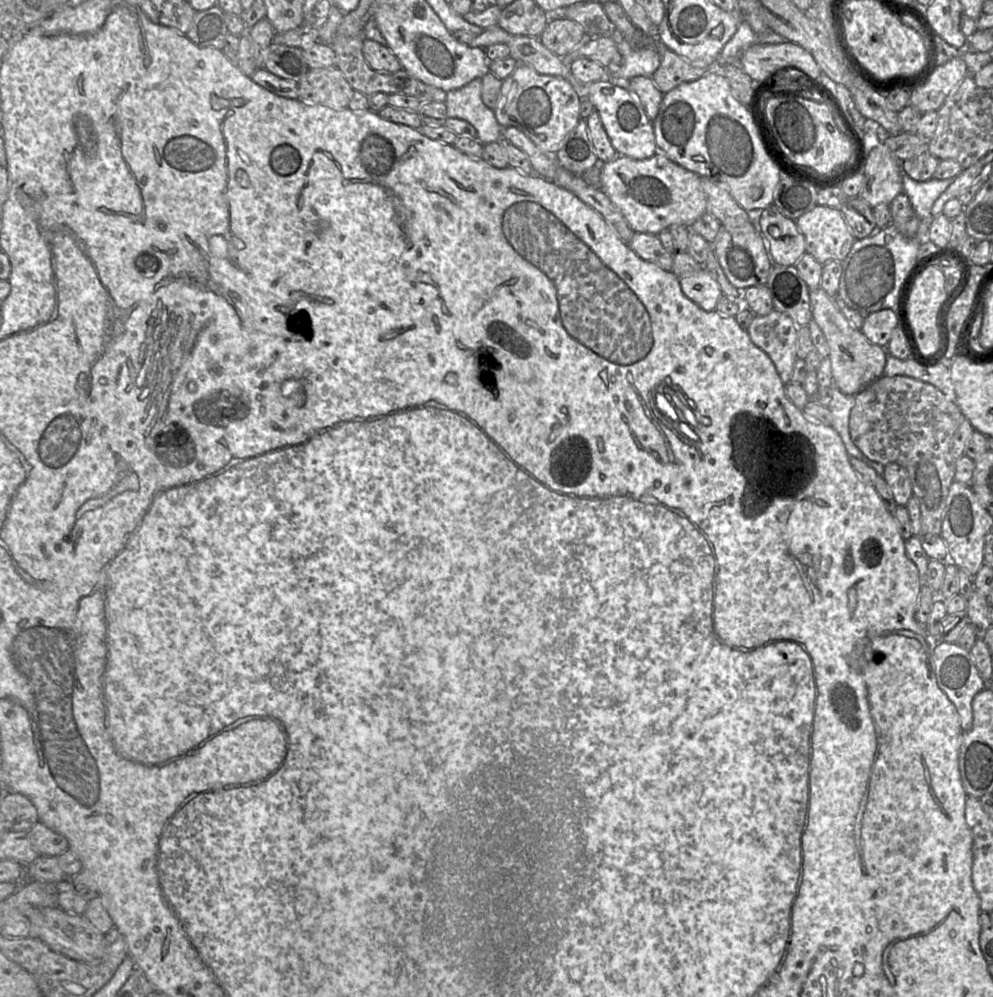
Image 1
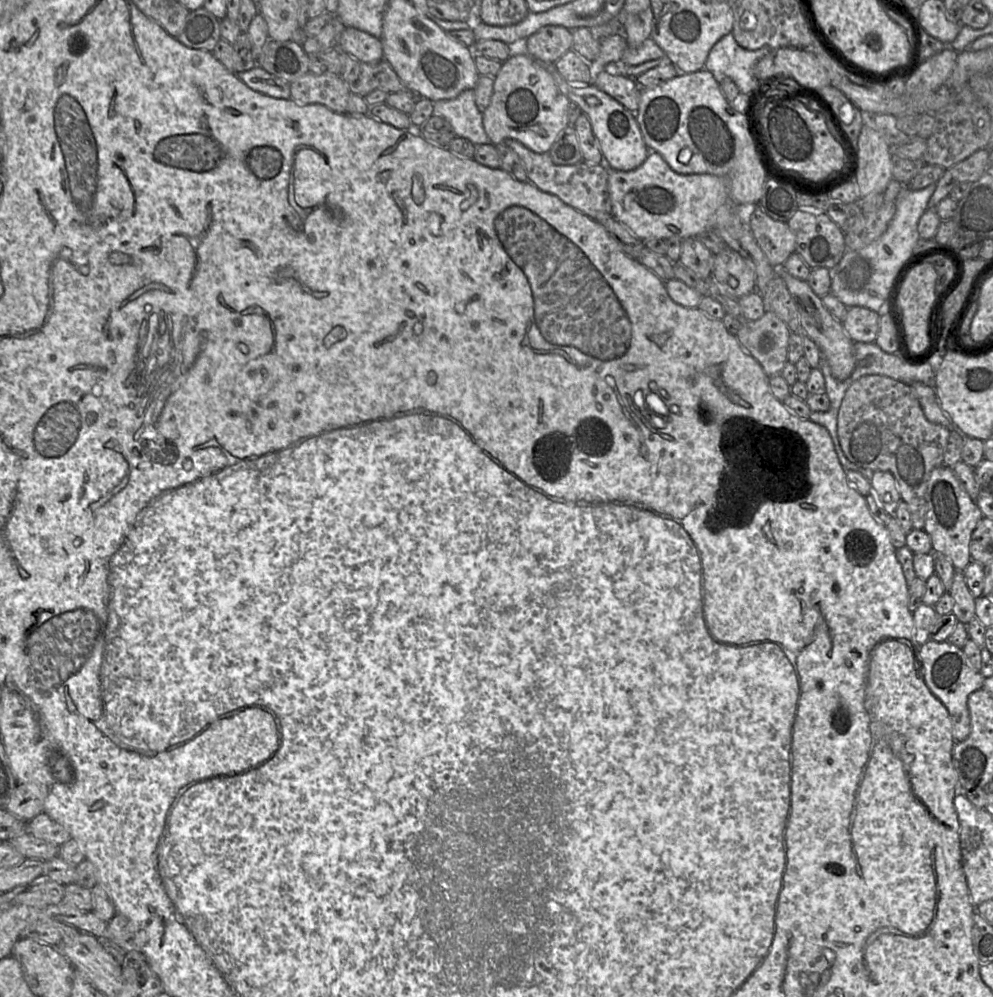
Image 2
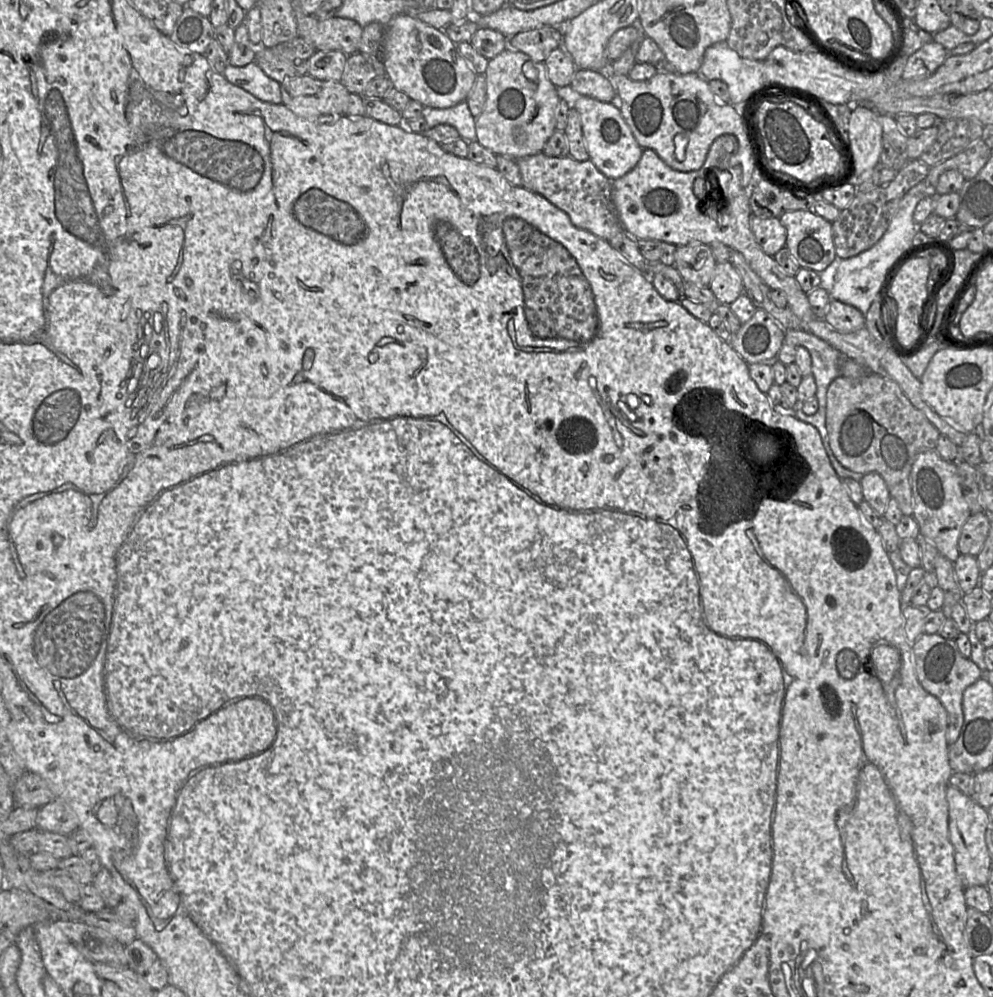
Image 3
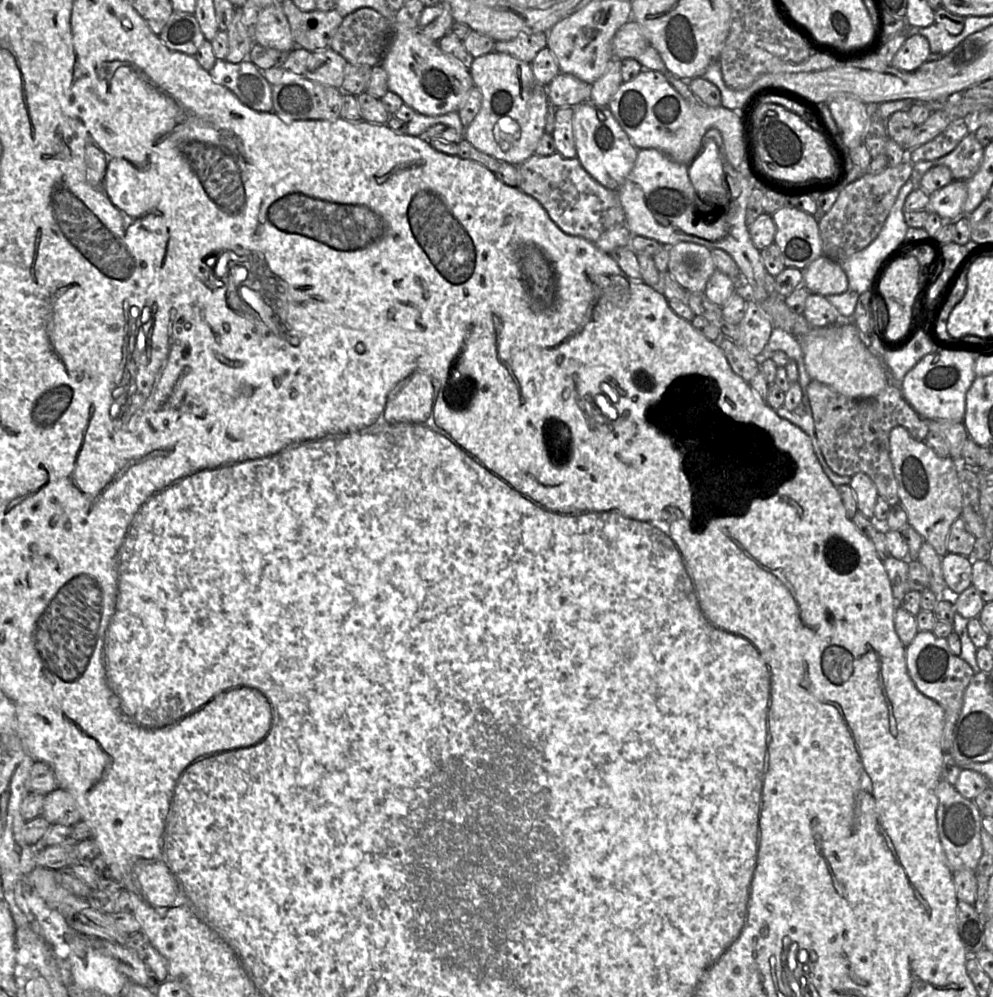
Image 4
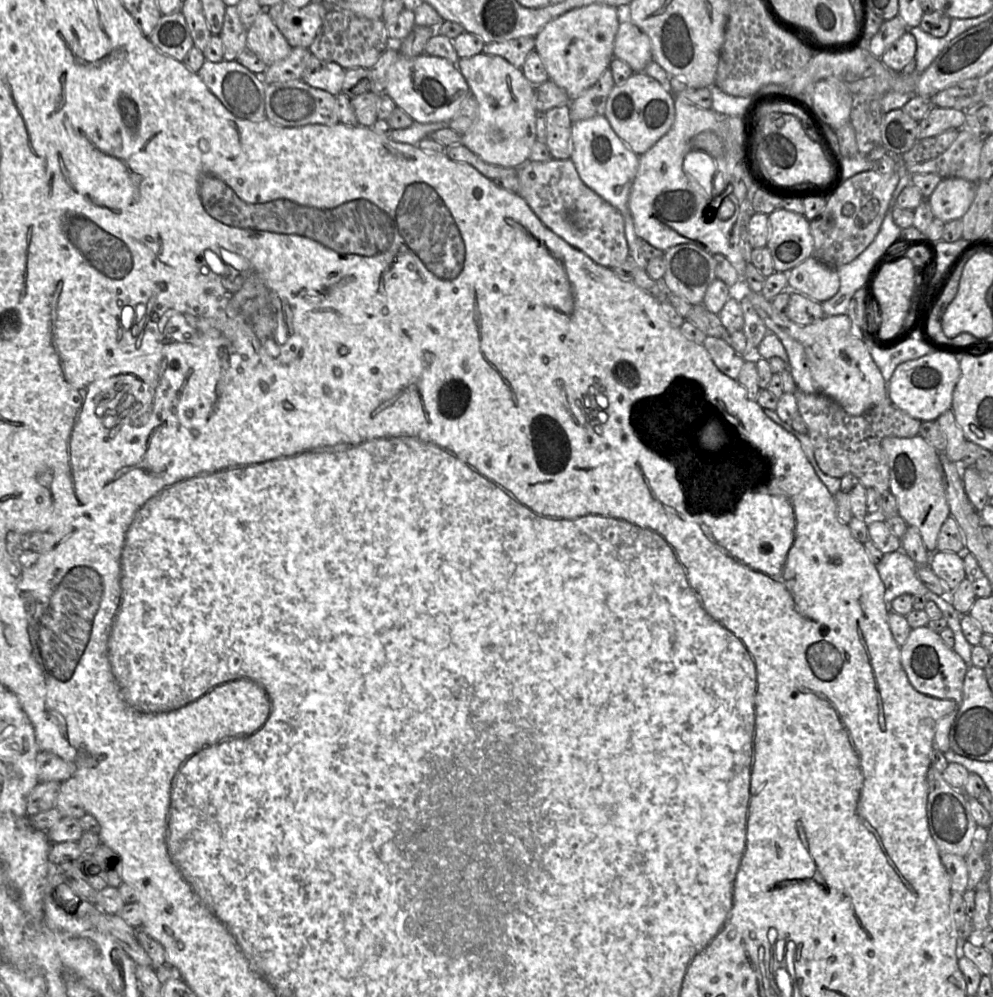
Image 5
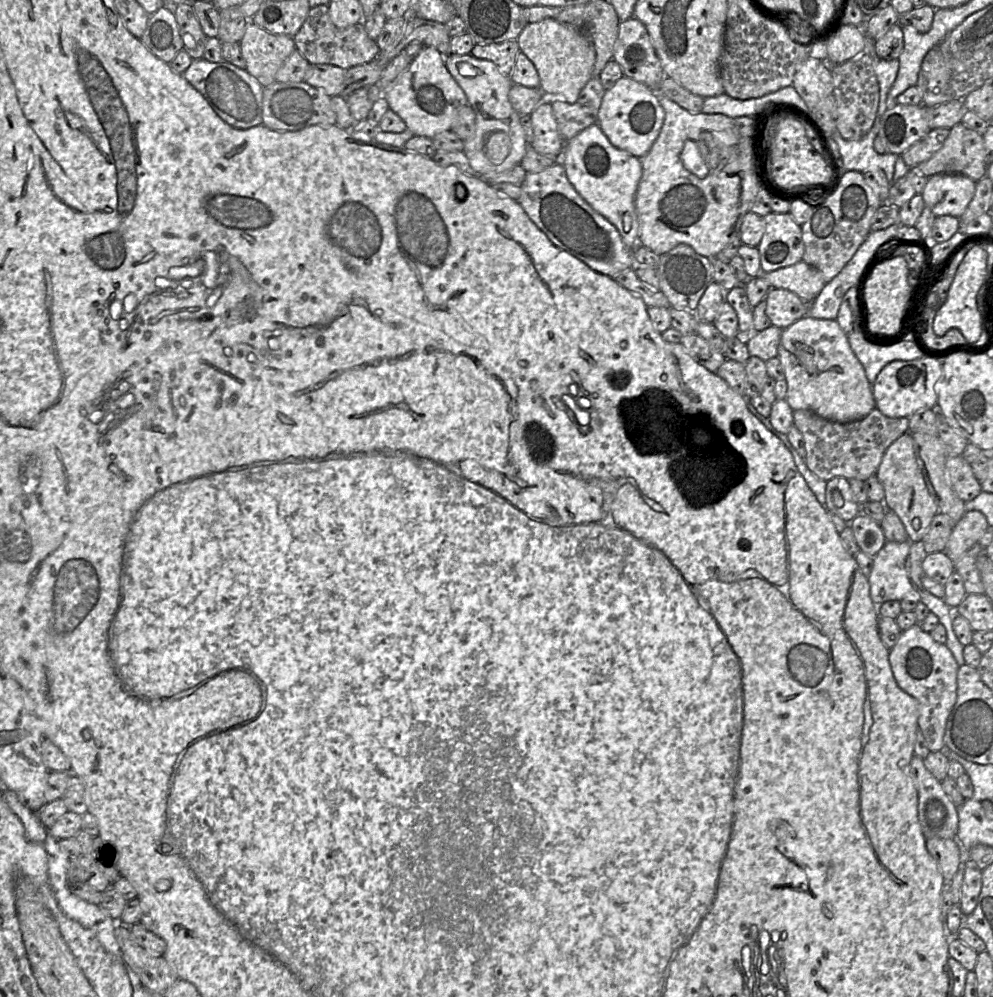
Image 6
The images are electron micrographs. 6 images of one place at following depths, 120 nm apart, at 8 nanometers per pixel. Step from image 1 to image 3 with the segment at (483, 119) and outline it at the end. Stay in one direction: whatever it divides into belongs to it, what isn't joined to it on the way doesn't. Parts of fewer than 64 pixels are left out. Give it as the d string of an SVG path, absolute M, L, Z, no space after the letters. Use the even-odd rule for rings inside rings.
M466 100L442 109L424 107L422 117L429 129L439 124L448 124L467 142L476 141L476 118L471 114Z

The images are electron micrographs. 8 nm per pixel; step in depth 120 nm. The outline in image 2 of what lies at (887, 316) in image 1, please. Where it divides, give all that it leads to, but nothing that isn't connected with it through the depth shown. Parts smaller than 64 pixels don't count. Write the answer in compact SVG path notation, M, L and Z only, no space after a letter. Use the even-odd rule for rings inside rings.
M848 307L842 325L854 342L875 343L880 314L864 307Z

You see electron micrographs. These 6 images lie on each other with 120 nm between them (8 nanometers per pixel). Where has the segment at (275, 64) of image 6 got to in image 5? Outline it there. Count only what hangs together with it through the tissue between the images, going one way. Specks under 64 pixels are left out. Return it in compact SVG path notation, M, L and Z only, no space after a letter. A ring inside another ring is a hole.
M263 9L247 30L246 47L267 67L284 59L292 47L274 24L266 9Z

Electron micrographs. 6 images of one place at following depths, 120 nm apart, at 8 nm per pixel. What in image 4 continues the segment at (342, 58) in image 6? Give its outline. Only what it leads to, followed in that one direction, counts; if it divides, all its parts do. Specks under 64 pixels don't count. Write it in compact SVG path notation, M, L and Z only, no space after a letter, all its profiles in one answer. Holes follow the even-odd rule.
M359 8L343 17L329 41L328 49L340 54L348 64L374 67L381 63L393 32L392 22L379 12L372 8Z

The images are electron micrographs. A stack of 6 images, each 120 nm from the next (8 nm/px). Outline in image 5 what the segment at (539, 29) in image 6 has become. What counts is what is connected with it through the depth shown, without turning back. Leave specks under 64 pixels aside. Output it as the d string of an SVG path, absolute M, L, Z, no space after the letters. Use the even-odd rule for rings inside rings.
M590 4L553 19L535 36L534 50L539 54L549 80L563 88L570 101L580 97L609 68L614 58L614 40L621 21L620 9Z

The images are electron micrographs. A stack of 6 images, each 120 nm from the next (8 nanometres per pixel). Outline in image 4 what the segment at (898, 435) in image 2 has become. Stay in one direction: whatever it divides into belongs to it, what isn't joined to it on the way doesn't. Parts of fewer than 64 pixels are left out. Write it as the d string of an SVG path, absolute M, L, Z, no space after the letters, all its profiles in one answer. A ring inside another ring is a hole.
M810 381L804 389L808 401L814 429L820 449L828 466L840 476L852 477L857 473L864 473L870 477L875 484L879 496L883 497L890 506L900 503L898 496L898 485L894 475L893 465L889 452L889 434L895 427L903 427L917 441L925 441L929 428L924 419L921 418L904 399L898 385L888 385L878 395L865 399L848 398L825 384Z

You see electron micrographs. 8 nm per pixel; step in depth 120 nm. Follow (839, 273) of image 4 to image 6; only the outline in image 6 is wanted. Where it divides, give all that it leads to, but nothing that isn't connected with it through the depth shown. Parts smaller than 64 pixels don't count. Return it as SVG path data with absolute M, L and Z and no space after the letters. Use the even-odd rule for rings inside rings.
M804 261L757 277L763 277L772 288L792 291L806 303L812 302L827 283L820 271Z

